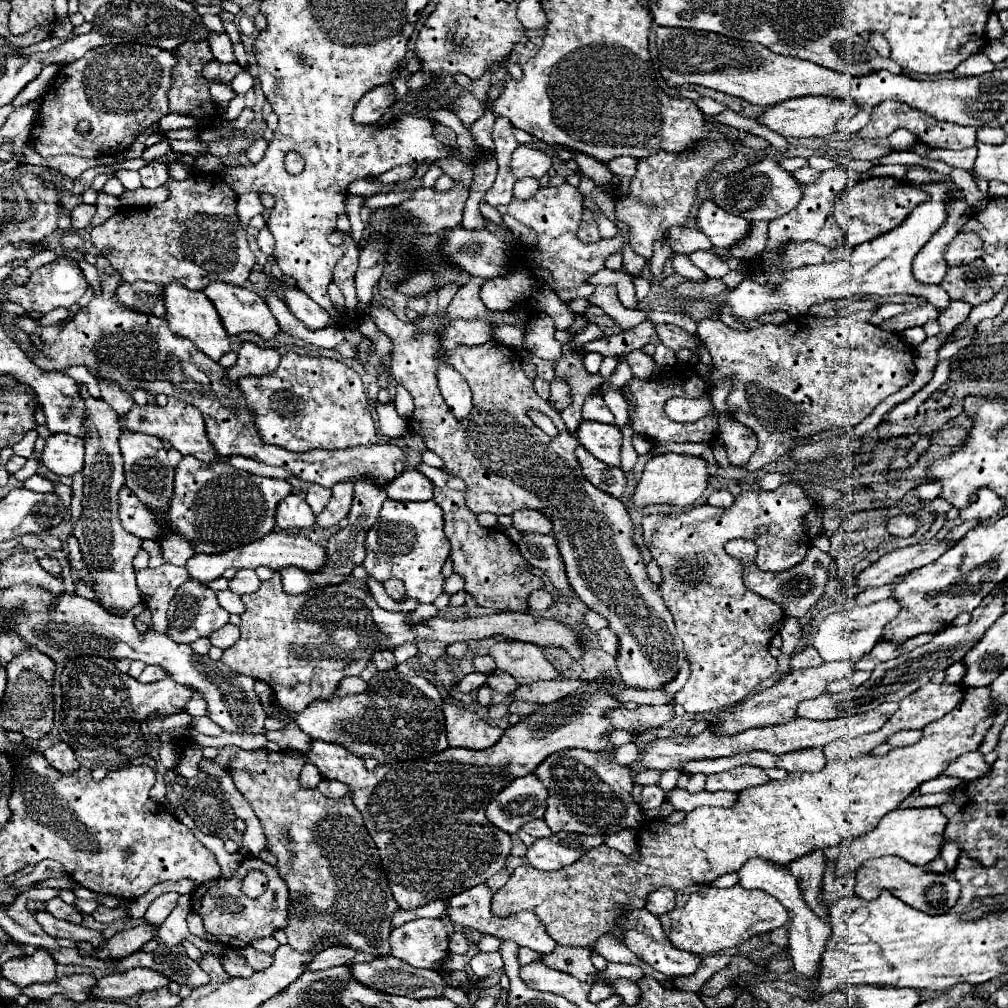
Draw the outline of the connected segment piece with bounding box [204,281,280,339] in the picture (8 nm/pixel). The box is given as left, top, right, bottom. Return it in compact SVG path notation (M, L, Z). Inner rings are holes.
M212 281L204 287L204 293L214 303L228 335L254 331L264 339L272 339L278 333L278 321L270 313L264 299L254 291L222 281Z

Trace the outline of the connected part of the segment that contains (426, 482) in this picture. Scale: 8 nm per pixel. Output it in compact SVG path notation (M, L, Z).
M404 471L388 485L388 499L394 501L428 501L432 499L432 481L418 471Z

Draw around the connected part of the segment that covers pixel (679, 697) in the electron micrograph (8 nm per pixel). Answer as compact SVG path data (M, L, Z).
M782 483L774 491L744 491L736 495L736 501L730 507L712 507L708 503L694 507L688 513L680 513L674 517L662 515L648 515L642 521L644 535L666 535L666 547L650 547L652 557L658 561L662 571L662 585L660 593L664 605L672 613L676 621L678 635L684 643L684 655L690 663L690 677L674 697L674 703L682 705L688 713L714 713L716 709L734 705L742 701L756 685L770 679L778 671L778 661L768 653L768 643L774 635L780 633L780 627L786 619L782 607L766 597L758 597L756 593L748 591L742 573L744 563L736 557L730 557L724 551L724 545L738 537L748 537L758 545L758 553L754 563L762 571L788 571L798 565L806 551L810 549L808 531L804 525L806 515L816 509L816 501L806 495L806 491L798 483Z

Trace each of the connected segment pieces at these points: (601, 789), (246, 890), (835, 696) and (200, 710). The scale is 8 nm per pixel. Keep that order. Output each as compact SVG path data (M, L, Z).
M610 743L602 751L586 751L586 749L562 749L548 755L534 771L534 775L548 789L548 807L544 813L544 821L552 831L572 831L572 833L616 833L626 827L638 829L644 823L644 813L638 803L634 803L632 791L632 771L626 765L618 765L612 761L616 745Z
M252 870L245 876L241 890L248 897L258 897L264 893L266 885L268 885L266 875L261 871Z
M992 589L988 593L988 597L972 611L972 619L970 619L970 623L966 627L948 625L946 629L936 633L936 637L928 645L922 645L922 647L918 647L918 649L914 649L910 653L900 655L898 659L882 663L872 673L868 683L864 683L858 689L852 689L852 691L846 691L846 693L822 693L820 697L800 701L798 703L798 711L796 711L798 717L826 721L826 719L836 719L836 717L844 717L844 715L864 713L864 711L876 709L878 705L882 705L886 701L900 701L900 699L904 699L904 695L920 689L924 683L928 683L936 671L944 671L952 663L960 661L964 657L964 653L970 651L972 645L976 645L976 641L984 635L984 631L1004 613L1002 603L1004 601L1000 599L1000 589Z
M195 691L193 693L193 699L186 706L186 712L192 717L202 717L202 715L208 715L208 703L204 699L204 695Z

